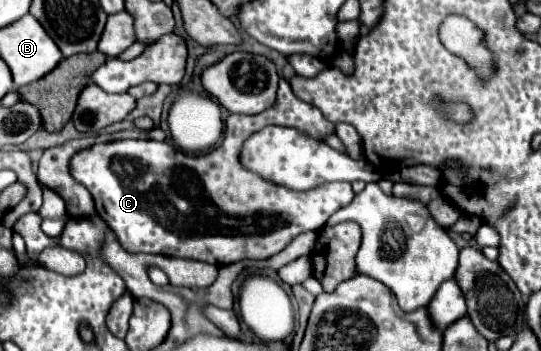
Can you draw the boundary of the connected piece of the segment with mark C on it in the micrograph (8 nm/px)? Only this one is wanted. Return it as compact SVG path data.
M280 79L276 103L268 111L254 117L230 115L226 121L222 145L206 155L188 157L180 149L174 149L174 159L172 159L172 147L164 141L160 143L160 141L124 139L112 143L98 143L92 145L90 149L76 153L70 161L70 171L74 179L86 185L86 189L92 193L92 199L96 203L96 213L116 233L120 245L126 251L196 259L196 261L212 263L216 267L224 267L228 263L238 263L244 259L256 259L256 261L268 259L280 253L296 235L304 231L318 231L320 227L324 227L334 211L338 211L340 207L348 205L354 199L354 191L350 183L322 183L312 191L292 191L272 181L266 181L260 175L254 175L254 171L242 167L240 151L244 141L256 131L260 131L264 125L292 127L308 135L310 139L318 139L320 143L326 141L324 135L334 133L334 125L324 119L320 109L300 101L292 93L290 83L286 79Z

